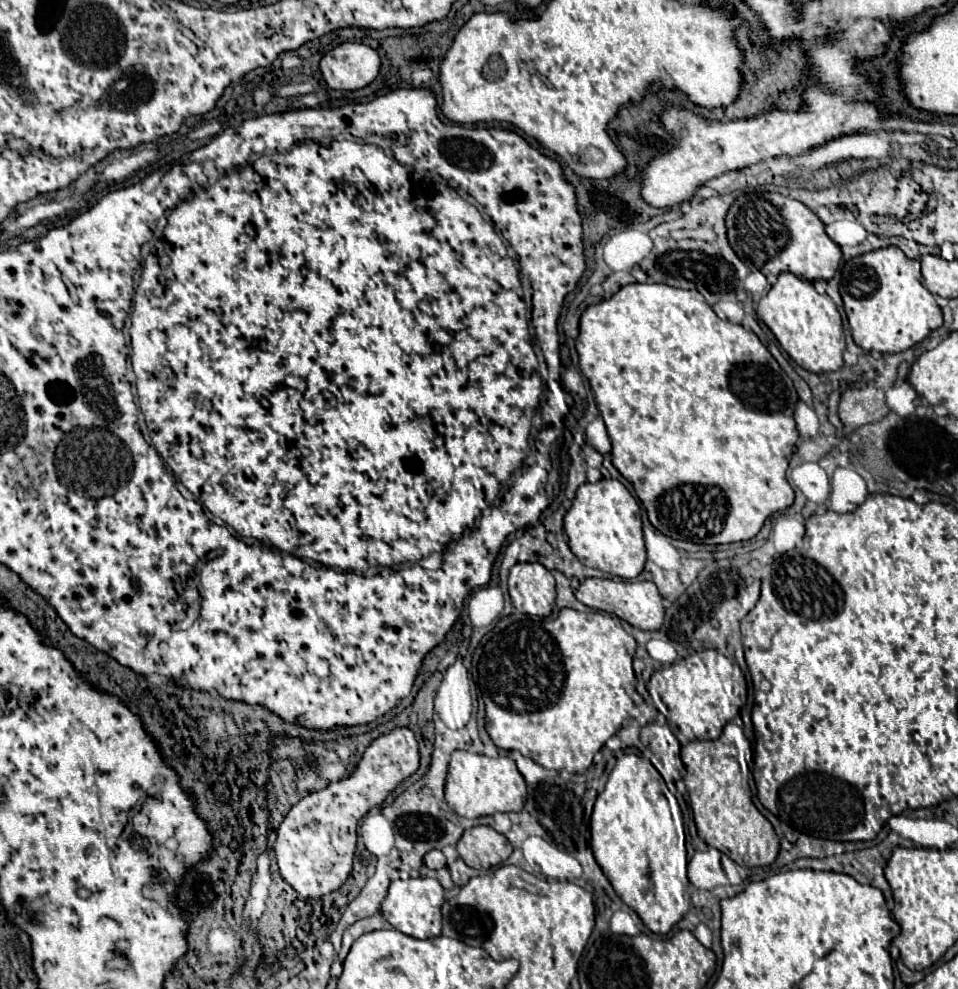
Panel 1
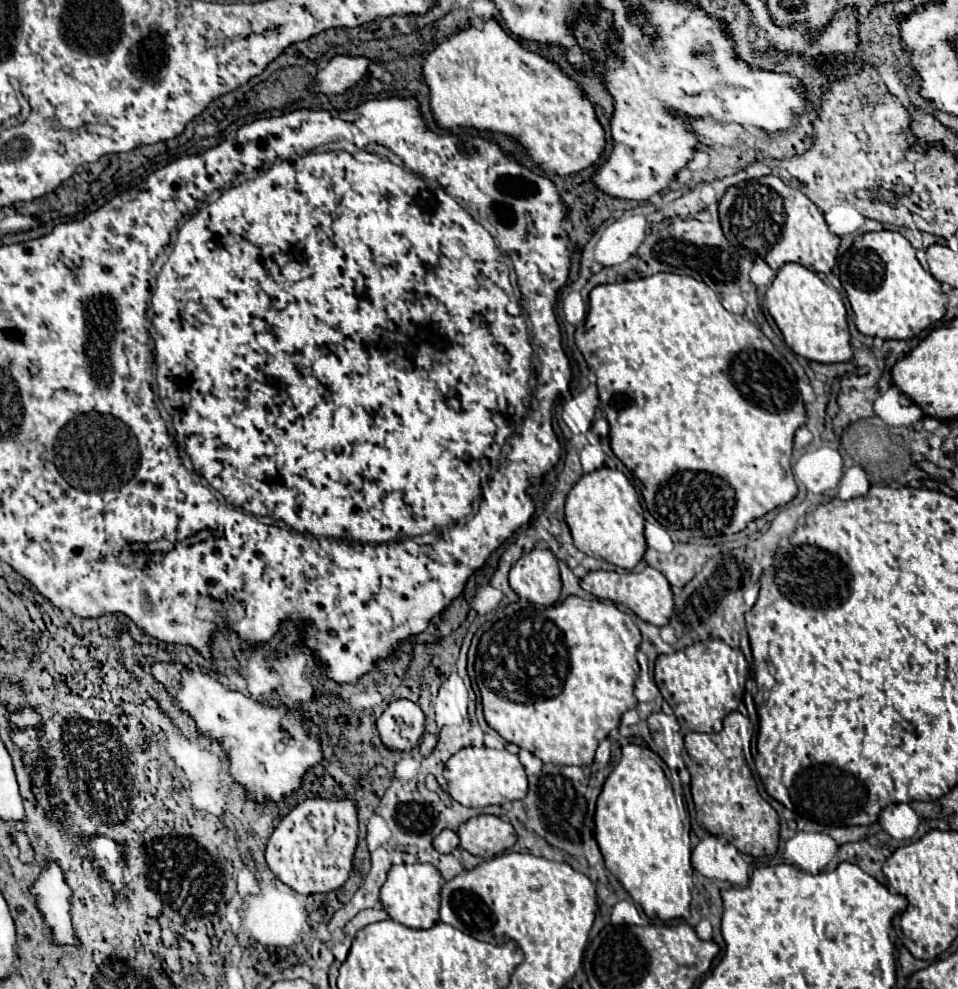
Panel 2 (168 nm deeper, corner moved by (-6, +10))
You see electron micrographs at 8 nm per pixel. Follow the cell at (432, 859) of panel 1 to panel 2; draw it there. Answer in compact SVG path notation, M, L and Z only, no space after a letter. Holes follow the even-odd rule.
M444 829L436 839L434 839L434 847L440 853L452 853L458 847L458 835L450 829Z

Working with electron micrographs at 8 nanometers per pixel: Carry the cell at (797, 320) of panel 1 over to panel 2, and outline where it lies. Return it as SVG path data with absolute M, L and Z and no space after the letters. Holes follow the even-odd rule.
M798 263L782 265L776 273L776 279L766 291L764 305L782 331L784 343L796 355L818 363L844 363L852 359L842 295L834 287L828 287L814 271Z

